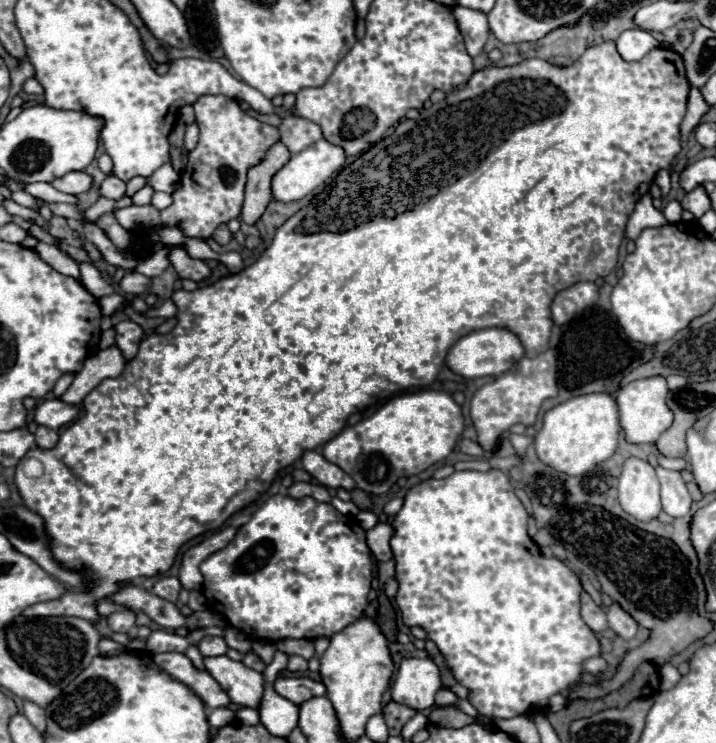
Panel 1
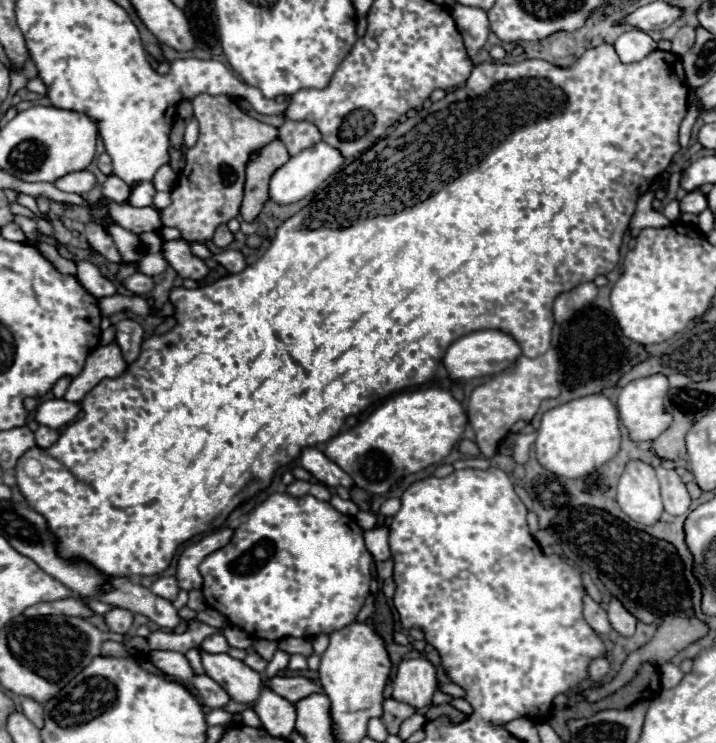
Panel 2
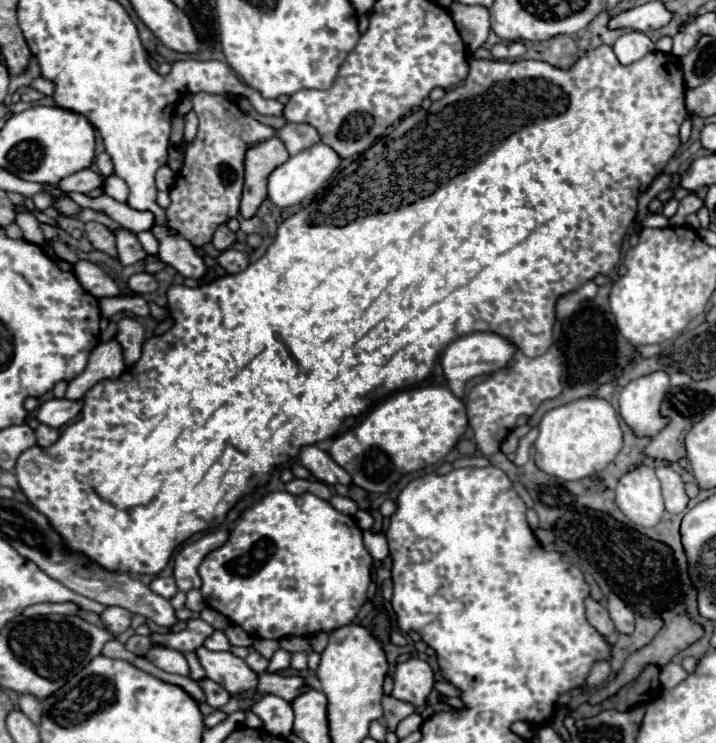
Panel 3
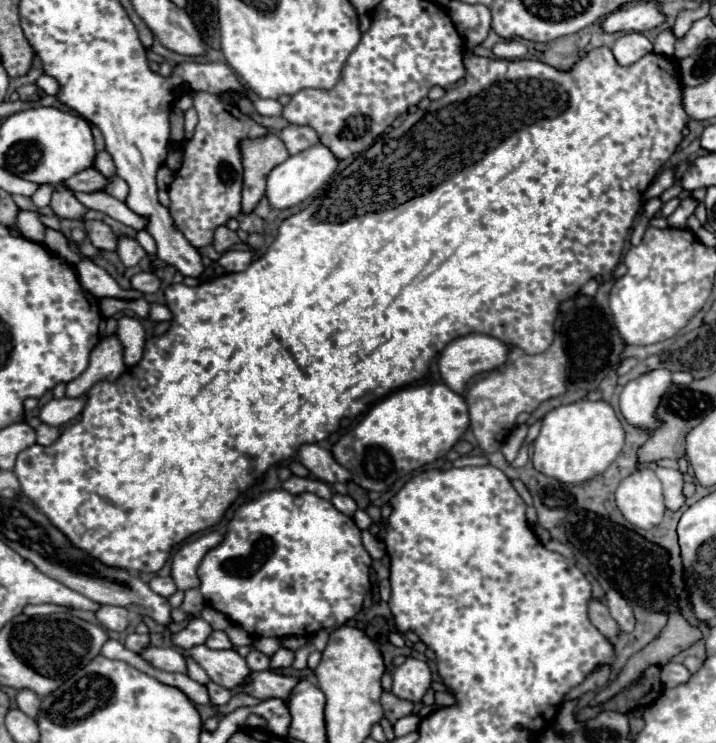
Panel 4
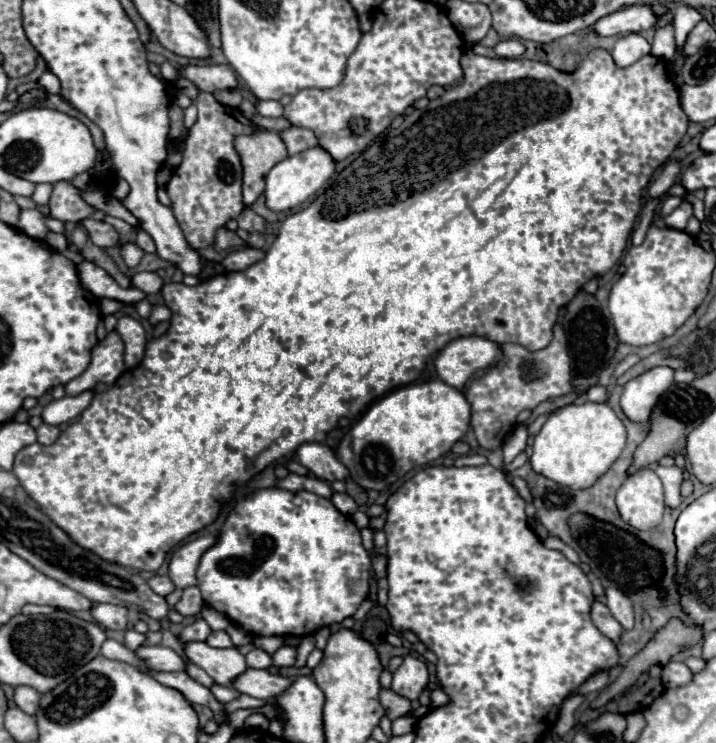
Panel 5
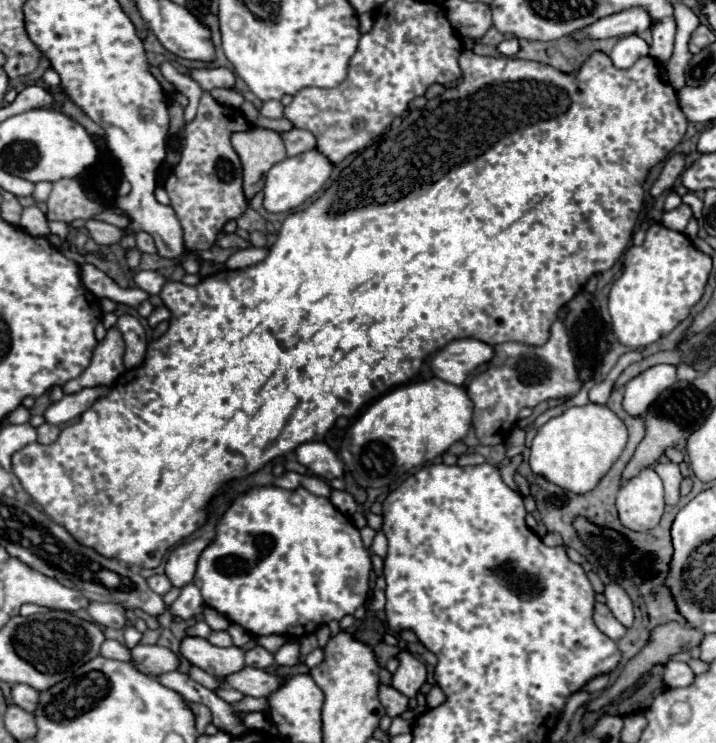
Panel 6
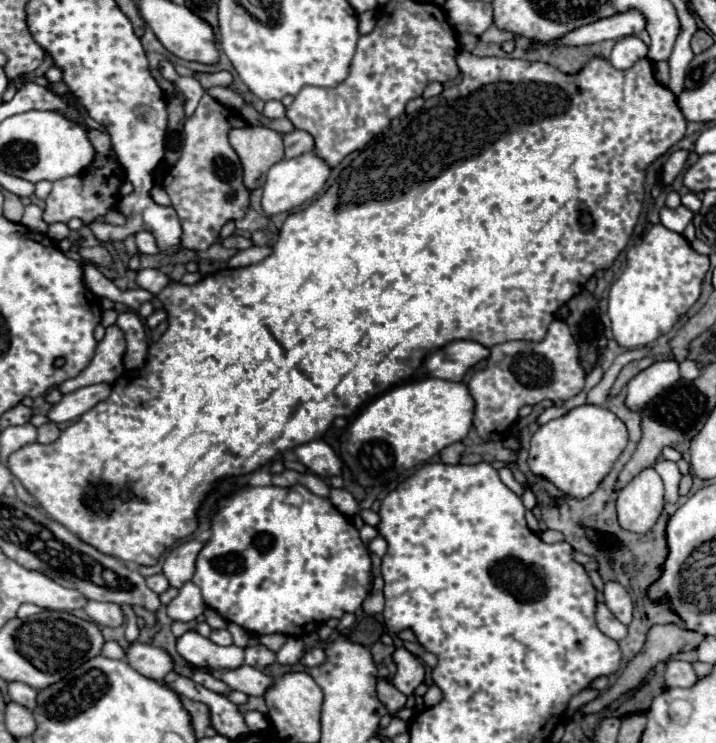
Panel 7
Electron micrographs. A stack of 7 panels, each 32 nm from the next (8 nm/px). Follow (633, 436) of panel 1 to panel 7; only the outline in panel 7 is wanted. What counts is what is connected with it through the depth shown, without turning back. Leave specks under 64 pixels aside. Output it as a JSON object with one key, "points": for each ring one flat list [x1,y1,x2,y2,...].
{"points":[[656,362,648,366,644,372,634,376,628,382,628,394,626,394,626,406,628,410,642,410,646,404,656,398,662,390,672,386,680,378,678,374,678,362]]}

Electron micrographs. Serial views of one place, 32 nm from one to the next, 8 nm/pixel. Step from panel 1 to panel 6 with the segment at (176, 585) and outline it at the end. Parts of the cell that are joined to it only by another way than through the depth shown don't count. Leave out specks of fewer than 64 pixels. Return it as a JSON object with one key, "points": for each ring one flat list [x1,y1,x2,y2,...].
{"points":[[150,576,150,578,148,578,148,586,150,586,156,594,160,594,160,596,164,596,164,594,172,588,172,584,170,584,170,580,168,580,166,576]]}

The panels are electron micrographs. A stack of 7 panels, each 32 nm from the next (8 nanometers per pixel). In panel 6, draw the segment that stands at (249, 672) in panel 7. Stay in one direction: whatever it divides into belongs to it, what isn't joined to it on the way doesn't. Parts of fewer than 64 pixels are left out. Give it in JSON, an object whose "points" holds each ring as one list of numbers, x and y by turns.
{"points":[[246,666,242,672,228,676,226,684,236,688,238,692,242,692,246,696,268,698,272,692,276,692,284,684,284,678,272,676,272,674,268,674,266,670,260,670,260,668,248,668]]}

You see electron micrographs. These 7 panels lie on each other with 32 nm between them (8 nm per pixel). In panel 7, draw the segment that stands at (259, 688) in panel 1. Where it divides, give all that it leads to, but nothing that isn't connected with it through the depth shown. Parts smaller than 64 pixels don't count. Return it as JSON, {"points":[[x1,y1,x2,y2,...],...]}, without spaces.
{"points":[[186,632,182,638,176,642,178,652,194,666,208,668,210,672,214,670,236,670,244,664,244,650,238,646,218,646,212,644,208,638,196,634,196,632]]}

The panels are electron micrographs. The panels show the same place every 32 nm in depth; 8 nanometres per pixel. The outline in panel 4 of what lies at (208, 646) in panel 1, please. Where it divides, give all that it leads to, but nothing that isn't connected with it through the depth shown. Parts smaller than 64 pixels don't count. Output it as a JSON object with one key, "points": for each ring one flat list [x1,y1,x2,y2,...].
{"points":[[212,632,210,638,206,640,206,646,212,650,230,650,232,644,224,632]]}

